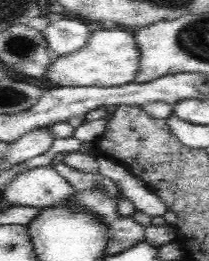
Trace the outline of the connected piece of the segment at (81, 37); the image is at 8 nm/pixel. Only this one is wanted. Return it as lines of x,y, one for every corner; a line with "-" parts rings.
56,20
50,22
44,35
48,42
48,51
53,59
82,49
88,42
93,26
80,20

